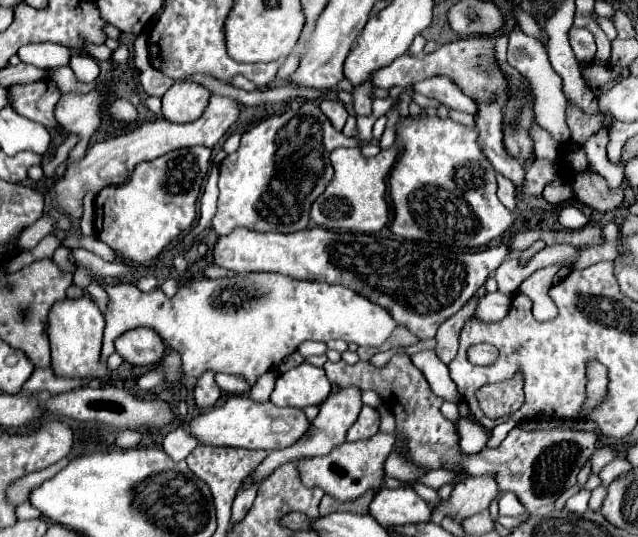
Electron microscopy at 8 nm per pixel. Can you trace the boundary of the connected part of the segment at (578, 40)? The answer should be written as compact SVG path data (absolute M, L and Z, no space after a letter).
M570 29L570 45L574 49L574 55L580 63L590 63L596 55L596 41L594 35L588 29Z

